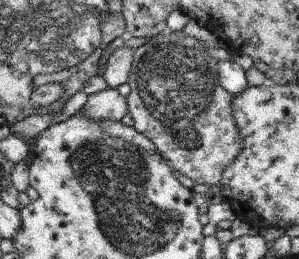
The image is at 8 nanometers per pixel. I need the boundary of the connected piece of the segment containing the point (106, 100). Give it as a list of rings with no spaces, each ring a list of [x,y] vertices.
[[[107,87],[99,93],[88,96],[80,112],[91,120],[120,121],[128,112],[128,104],[117,89]]]

